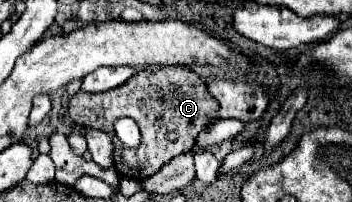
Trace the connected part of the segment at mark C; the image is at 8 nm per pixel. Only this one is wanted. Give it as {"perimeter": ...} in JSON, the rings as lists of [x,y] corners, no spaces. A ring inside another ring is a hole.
{"perimeter":[[[161,67],[159,71],[139,71],[135,77],[131,77],[125,85],[117,89],[103,91],[103,93],[79,91],[73,95],[73,99],[69,99],[69,115],[75,123],[87,125],[87,127],[93,125],[111,135],[113,145],[115,145],[115,151],[113,151],[115,169],[121,177],[127,177],[127,179],[133,179],[133,177],[147,179],[155,175],[173,157],[191,151],[191,147],[195,145],[197,133],[205,129],[207,125],[219,121],[217,111],[219,111],[219,103],[207,91],[207,83],[195,71],[187,67]],[[153,95],[161,95],[161,103],[163,103],[161,115],[155,113]],[[119,117],[131,117],[139,125],[143,143],[137,149],[125,147],[117,139],[113,131],[113,123]],[[169,131],[177,133],[175,141],[167,139]]]}

